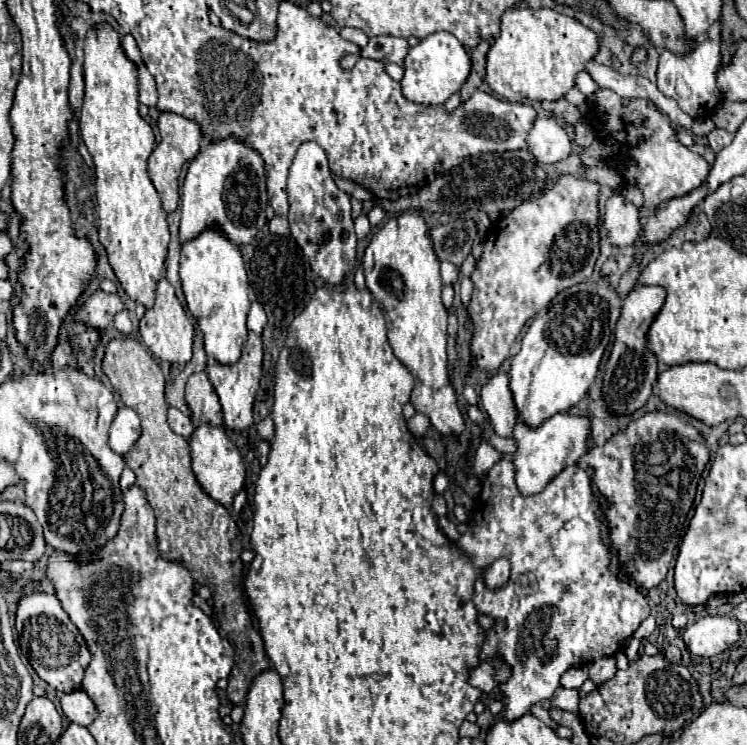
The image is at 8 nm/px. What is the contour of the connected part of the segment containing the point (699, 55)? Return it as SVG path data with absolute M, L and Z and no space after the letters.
M715 22L707 30L705 40L701 40L691 54L675 56L669 50L661 52L659 68L657 68L657 88L667 98L673 98L679 104L679 108L691 118L709 118L713 114L713 108L721 100L721 92L715 80L719 62L721 62L721 26L719 22Z

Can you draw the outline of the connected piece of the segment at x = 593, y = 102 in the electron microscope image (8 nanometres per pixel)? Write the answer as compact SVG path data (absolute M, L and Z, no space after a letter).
M599 88L597 92L585 96L585 104L577 108L581 112L595 112L599 116L601 138L627 146L631 170L625 170L625 180L629 186L633 184L641 190L647 208L655 208L669 198L685 196L705 182L709 174L709 164L677 140L675 128L671 126L669 118L647 100L625 100L613 90Z

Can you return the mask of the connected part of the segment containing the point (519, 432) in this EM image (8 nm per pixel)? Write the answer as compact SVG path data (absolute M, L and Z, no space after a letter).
M566 412L555 414L535 430L523 422L517 422L511 436L517 444L517 452L511 460L515 464L515 482L519 492L523 496L535 496L537 492L543 492L553 476L557 476L563 468L579 462L579 458L587 450L587 436L589 420L583 416L571 416Z

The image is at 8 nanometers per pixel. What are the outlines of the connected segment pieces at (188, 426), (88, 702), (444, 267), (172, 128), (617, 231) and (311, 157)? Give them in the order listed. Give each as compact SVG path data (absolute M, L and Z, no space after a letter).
M173 406L167 410L167 422L169 422L171 430L173 430L175 434L183 436L183 438L189 438L191 432L193 432L191 418L185 416L181 410L177 410L177 408L173 408Z
M83 690L65 694L61 698L61 708L71 722L81 724L81 726L89 726L97 718L95 702Z
M441 262L441 278L443 284L455 284L459 280L459 268L451 262Z
M163 112L159 116L157 126L159 126L161 142L153 150L153 154L149 156L149 176L151 176L151 182L163 200L165 212L171 214L171 212L175 212L177 202L179 202L179 172L181 172L185 162L191 162L197 156L201 132L199 132L199 126L195 122L191 122L179 114L173 114L173 112Z
M613 194L605 202L603 228L607 228L607 240L613 246L631 246L639 238L639 208L635 208L623 194Z
M305 142L299 146L299 152L289 170L287 194L291 204L291 236L303 250L311 270L331 286L341 284L343 278L355 270L357 236L353 230L349 196L335 186L327 166L325 150L319 144Z

